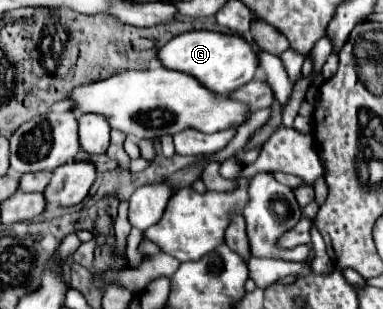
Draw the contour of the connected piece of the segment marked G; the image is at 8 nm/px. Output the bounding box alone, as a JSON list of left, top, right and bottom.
[159,31,259,95]

